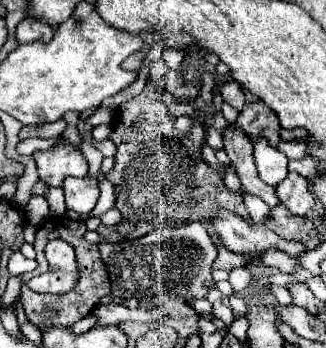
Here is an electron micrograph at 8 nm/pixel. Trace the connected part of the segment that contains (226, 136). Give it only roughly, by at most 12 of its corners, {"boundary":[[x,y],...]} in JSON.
{"boundary":[[237,126],[223,132],[225,152],[241,190],[277,206],[253,162],[253,144]]}

